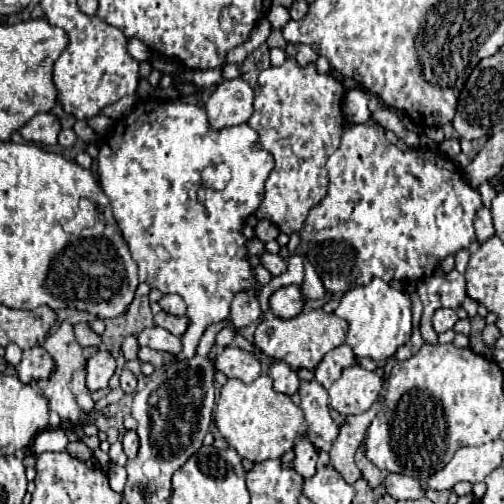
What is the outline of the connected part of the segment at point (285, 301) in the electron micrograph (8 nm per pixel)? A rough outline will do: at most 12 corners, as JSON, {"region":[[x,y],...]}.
{"region":[[298,285],[280,287],[270,297],[276,317],[296,317],[304,297]]}

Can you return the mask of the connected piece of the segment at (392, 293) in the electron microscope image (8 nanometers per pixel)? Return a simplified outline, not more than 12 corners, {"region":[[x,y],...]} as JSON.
{"region":[[382,279],[346,291],[334,313],[346,345],[382,361],[410,341],[410,297]]}

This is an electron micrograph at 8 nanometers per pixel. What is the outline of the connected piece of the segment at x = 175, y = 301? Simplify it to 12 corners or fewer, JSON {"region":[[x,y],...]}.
{"region":[[164,295],[158,303],[166,313],[182,317],[186,303],[180,295]]}

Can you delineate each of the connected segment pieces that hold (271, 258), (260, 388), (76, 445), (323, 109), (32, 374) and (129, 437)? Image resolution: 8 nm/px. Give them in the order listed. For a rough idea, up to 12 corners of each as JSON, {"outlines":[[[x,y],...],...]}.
{"outlines":[[[264,253],[262,267],[272,275],[284,273],[286,265],[280,255]],[[268,375],[228,379],[214,421],[240,457],[282,457],[304,413]],[[74,441],[66,447],[72,457],[88,461],[92,449],[82,441]],[[292,57],[248,125],[274,155],[256,217],[286,235],[328,191],[344,89]],[[38,345],[24,351],[18,377],[24,383],[46,379],[52,357]],[[126,431],[122,445],[128,459],[138,453],[138,435]]]}

